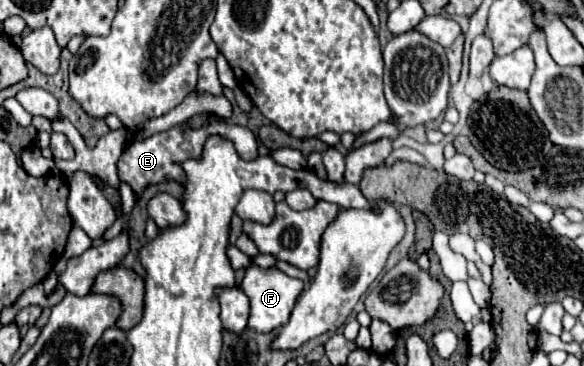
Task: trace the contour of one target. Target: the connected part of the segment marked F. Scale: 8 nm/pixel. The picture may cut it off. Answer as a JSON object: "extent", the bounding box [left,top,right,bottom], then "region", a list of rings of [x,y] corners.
{"extent":[242,265,304,333],"region":[[[250,265],[246,269],[244,281],[242,281],[242,289],[250,299],[250,319],[248,319],[248,327],[258,331],[258,333],[266,333],[266,331],[274,331],[280,325],[284,325],[294,309],[294,303],[298,301],[304,283],[300,279],[288,277],[286,273],[278,271],[278,269],[260,269],[258,265]]]}

